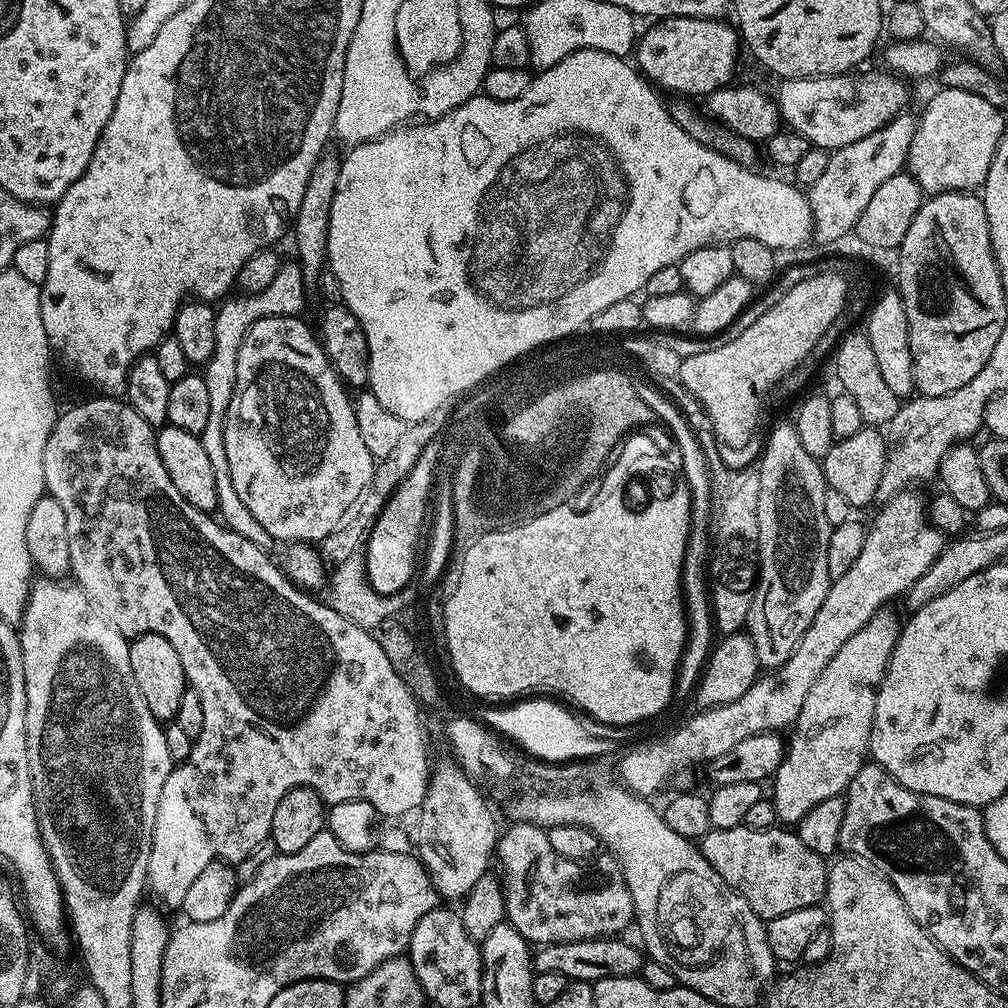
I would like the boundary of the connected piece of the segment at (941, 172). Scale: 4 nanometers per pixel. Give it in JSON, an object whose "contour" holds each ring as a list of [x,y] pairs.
{"contour":[[[941,87],[939,91],[929,98],[924,113],[919,113],[914,138],[910,142],[906,168],[918,182],[921,192],[925,194],[972,192],[983,185],[990,170],[990,162],[994,162],[994,154],[998,150],[1001,138],[1006,134],[1005,113],[999,108],[990,106],[986,98],[978,98],[978,94],[970,94],[970,90]]]}

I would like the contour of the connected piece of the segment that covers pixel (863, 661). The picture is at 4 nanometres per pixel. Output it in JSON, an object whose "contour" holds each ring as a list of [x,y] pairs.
{"contour":[[[885,606],[876,612],[870,622],[866,622],[866,626],[862,626],[862,630],[858,630],[858,634],[854,634],[854,638],[850,638],[846,646],[842,646],[842,650],[834,654],[834,658],[830,658],[826,670],[822,670],[814,686],[810,686],[810,694],[806,694],[806,702],[802,702],[802,710],[796,723],[791,725],[792,737],[787,737],[782,762],[770,781],[770,799],[781,825],[799,825],[800,820],[806,818],[810,810],[814,810],[814,806],[826,802],[826,798],[834,798],[847,792],[854,774],[858,774],[860,767],[869,759],[868,743],[874,722],[876,689],[880,687],[884,671],[888,668],[902,627],[901,617],[896,617],[891,610],[891,607]]]}

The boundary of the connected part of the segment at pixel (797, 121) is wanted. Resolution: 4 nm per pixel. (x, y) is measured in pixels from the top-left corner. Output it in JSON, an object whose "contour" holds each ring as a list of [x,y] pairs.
{"contour":[[[887,71],[845,74],[842,76],[803,76],[797,80],[781,79],[774,91],[776,108],[780,111],[781,121],[791,131],[797,132],[809,140],[811,147],[835,150],[842,146],[850,146],[850,142],[858,142],[858,138],[866,138],[866,134],[874,134],[874,130],[882,130],[882,126],[901,115],[908,104],[908,88],[901,77]]]}

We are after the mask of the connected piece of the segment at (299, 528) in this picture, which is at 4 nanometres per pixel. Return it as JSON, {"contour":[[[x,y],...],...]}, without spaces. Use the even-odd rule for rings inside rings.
{"contour":[[[271,316],[262,318],[250,326],[246,338],[242,338],[242,346],[238,350],[238,374],[234,382],[234,394],[230,398],[228,413],[224,416],[224,441],[226,442],[226,459],[230,461],[230,479],[234,481],[234,490],[238,490],[238,498],[242,498],[246,510],[262,522],[266,534],[272,536],[273,541],[288,540],[287,542],[323,542],[338,526],[342,514],[346,514],[346,506],[358,498],[366,490],[366,482],[374,474],[377,461],[373,460],[370,450],[366,450],[366,442],[362,442],[362,433],[358,431],[358,418],[354,407],[353,397],[350,395],[340,375],[332,368],[324,347],[320,345],[317,333],[308,329],[308,324],[300,316]]]}

